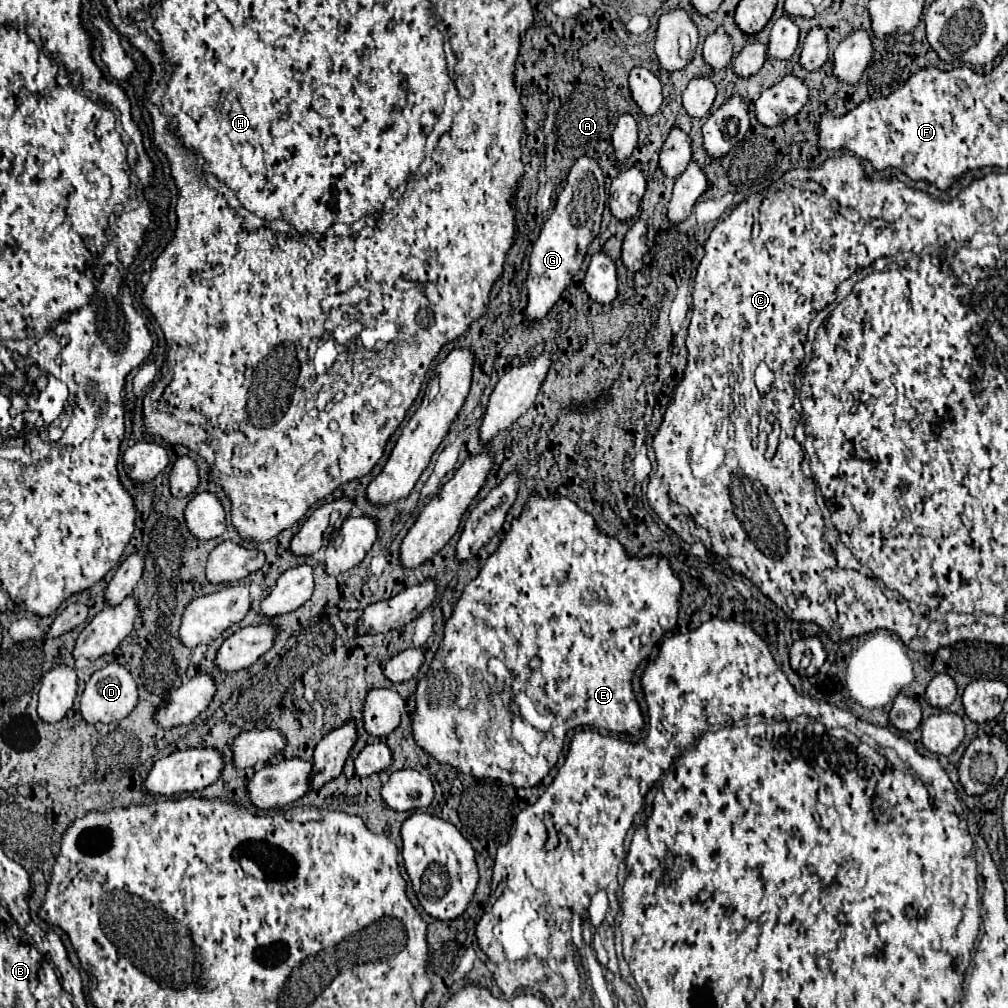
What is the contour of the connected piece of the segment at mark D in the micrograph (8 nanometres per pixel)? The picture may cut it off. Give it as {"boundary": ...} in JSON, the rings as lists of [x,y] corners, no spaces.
{"boundary":[[[112,662],[112,664],[106,664],[102,670],[94,672],[92,678],[86,682],[86,688],[80,700],[80,712],[82,712],[82,718],[90,724],[96,724],[96,722],[108,724],[108,722],[118,722],[126,718],[136,704],[138,704],[138,686],[134,676],[122,664]]]}

